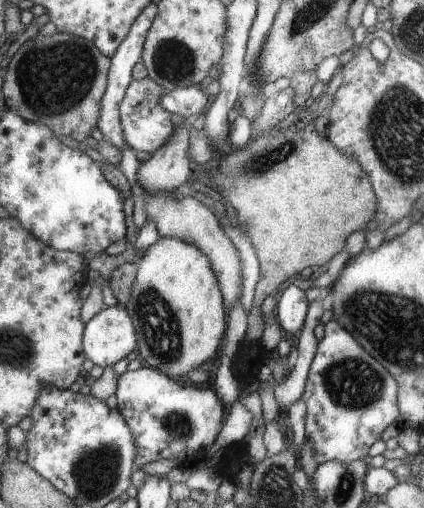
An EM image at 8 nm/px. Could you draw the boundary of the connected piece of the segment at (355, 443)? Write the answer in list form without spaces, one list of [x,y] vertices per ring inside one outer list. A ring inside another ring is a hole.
[[[333,318],[323,323],[323,338],[316,344],[313,360],[309,365],[305,379],[303,400],[305,409],[304,438],[311,444],[313,460],[317,465],[329,460],[337,462],[351,462],[365,458],[367,448],[378,440],[381,432],[399,416],[397,392],[399,385],[395,384],[393,376],[375,362],[360,343]]]

